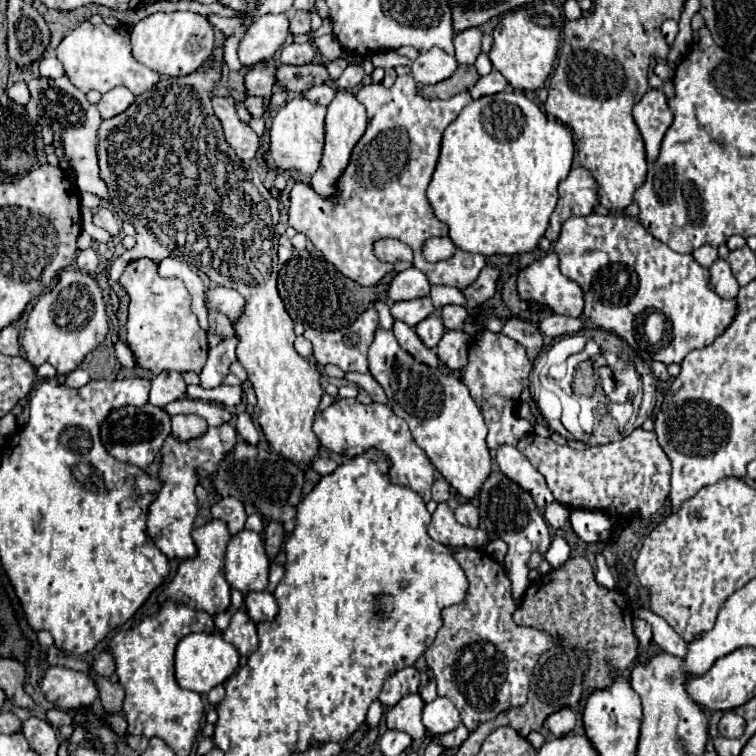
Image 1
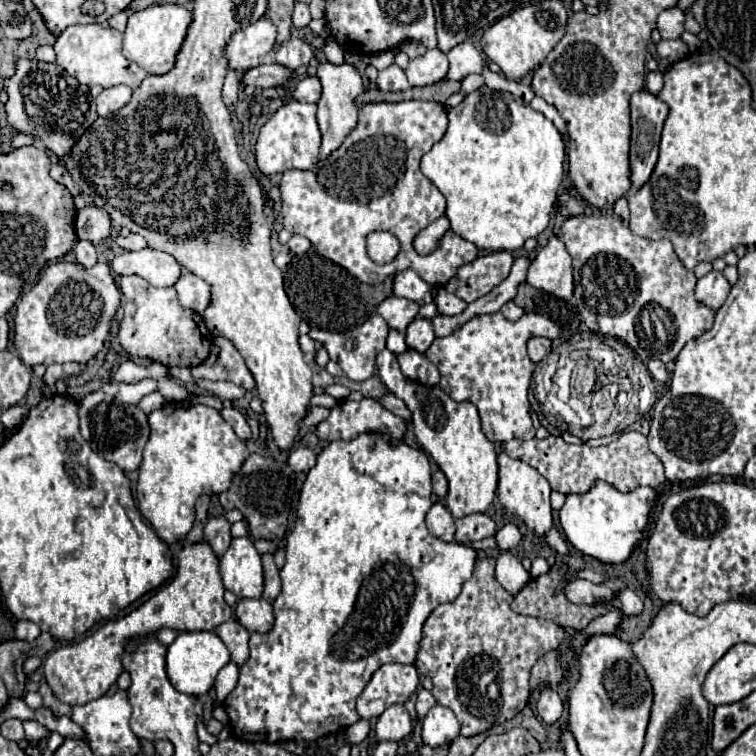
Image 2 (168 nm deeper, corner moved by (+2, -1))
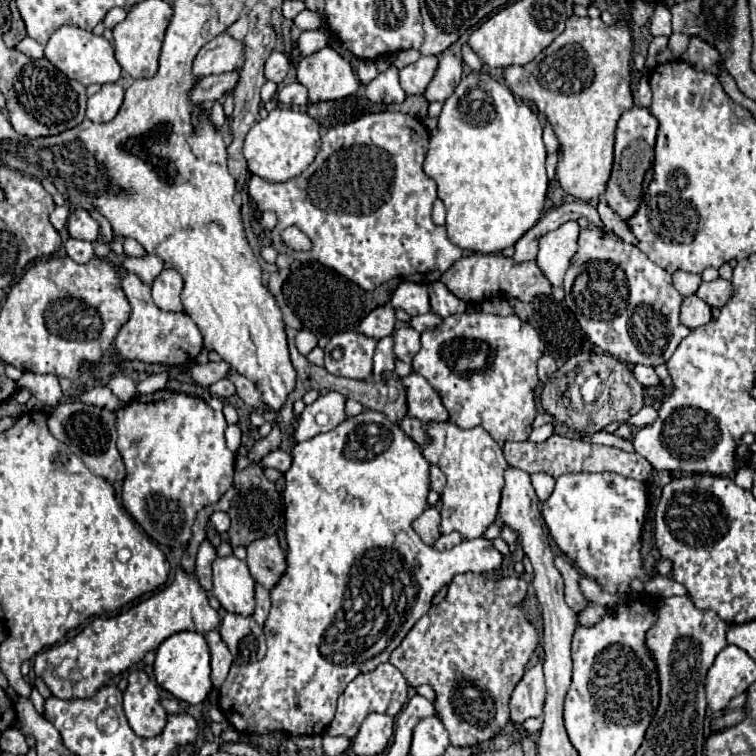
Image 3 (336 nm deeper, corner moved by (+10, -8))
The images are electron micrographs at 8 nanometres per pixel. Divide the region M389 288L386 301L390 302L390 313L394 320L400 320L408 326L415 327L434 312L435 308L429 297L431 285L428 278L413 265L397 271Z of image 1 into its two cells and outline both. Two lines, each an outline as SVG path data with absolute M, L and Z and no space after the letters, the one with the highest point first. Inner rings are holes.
M413 265L397 271L387 291L387 302L415 300L429 296L431 285L428 278Z
M429 296L390 303L390 313L394 320L400 320L408 326L415 327L424 318L428 318L435 308Z

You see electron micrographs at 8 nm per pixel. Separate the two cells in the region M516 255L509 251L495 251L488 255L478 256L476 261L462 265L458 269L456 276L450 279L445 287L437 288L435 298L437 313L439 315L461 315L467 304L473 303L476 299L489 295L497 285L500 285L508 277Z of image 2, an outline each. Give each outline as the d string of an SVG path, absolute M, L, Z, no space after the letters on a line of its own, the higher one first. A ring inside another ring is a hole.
M495 251L478 256L476 261L462 265L445 289L466 304L489 295L508 277L516 255L509 251Z
M445 287L437 288L437 295L435 298L437 308L437 313L439 315L461 315L466 309L466 302L463 302L462 299L456 297L456 295L448 293Z

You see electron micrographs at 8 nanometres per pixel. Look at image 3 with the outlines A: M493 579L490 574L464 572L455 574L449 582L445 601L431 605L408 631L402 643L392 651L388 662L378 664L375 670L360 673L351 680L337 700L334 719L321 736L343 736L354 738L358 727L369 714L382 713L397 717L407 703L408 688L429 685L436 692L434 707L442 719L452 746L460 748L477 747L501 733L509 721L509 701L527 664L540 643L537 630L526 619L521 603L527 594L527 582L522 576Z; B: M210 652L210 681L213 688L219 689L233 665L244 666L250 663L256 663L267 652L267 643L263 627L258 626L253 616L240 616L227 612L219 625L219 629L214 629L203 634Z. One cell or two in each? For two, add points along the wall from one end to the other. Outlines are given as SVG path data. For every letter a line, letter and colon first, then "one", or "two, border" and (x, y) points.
A: two, border (389, 660), (401, 673), (409, 685)
B: two, border (219, 629), (219, 635), (231, 654), (233, 664)

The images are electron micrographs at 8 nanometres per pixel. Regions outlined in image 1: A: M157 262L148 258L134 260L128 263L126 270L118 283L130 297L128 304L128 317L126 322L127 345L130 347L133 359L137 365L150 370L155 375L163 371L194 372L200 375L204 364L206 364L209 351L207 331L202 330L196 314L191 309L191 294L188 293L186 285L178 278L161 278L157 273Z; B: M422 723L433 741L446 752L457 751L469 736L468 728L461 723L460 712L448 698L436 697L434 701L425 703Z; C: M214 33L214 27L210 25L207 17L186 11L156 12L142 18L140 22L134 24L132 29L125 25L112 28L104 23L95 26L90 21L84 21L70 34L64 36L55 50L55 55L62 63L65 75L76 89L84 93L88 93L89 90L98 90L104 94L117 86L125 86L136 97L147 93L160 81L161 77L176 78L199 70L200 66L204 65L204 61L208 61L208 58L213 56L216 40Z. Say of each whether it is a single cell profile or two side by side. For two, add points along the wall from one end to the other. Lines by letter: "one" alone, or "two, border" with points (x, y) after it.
A: one
B: two, border (460, 722), (450, 731), (432, 736)
C: two, border (130, 29), (129, 44), (131, 55), (161, 76)

